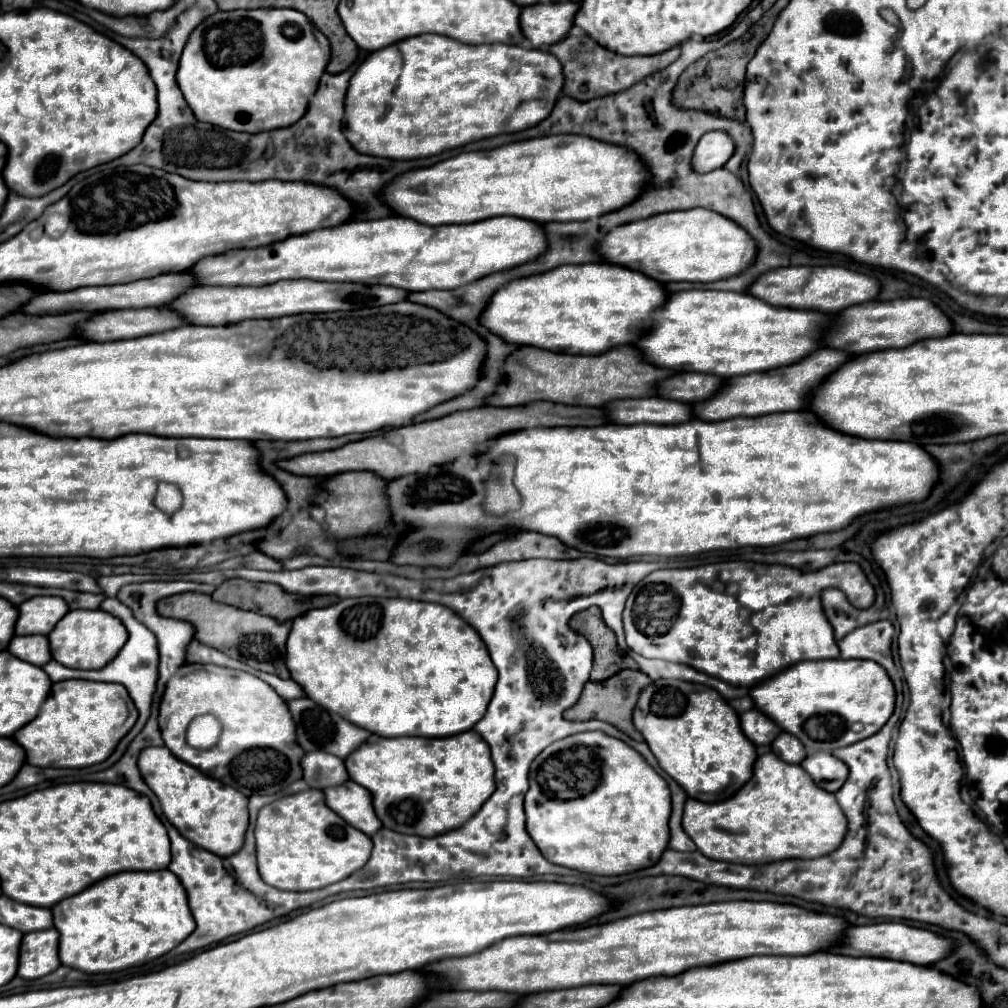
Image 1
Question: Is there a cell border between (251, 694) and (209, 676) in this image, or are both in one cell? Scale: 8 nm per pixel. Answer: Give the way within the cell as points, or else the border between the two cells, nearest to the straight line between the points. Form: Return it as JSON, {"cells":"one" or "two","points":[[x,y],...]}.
{"cells":"one","points":[[231,686]]}

